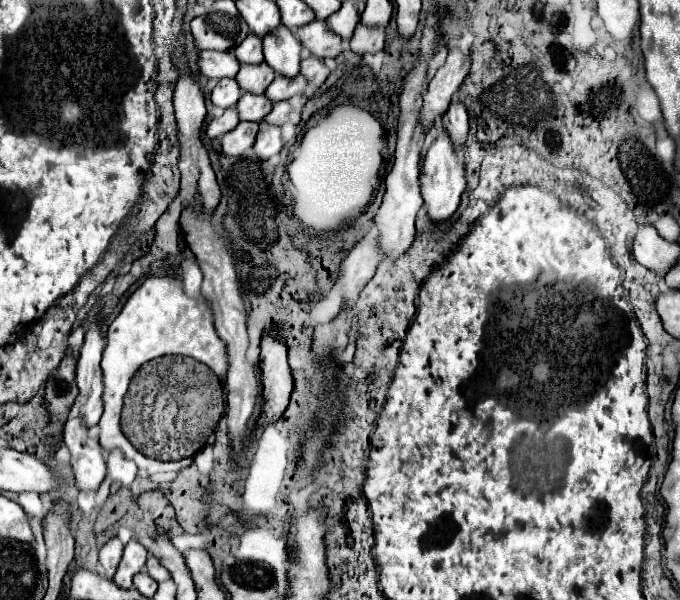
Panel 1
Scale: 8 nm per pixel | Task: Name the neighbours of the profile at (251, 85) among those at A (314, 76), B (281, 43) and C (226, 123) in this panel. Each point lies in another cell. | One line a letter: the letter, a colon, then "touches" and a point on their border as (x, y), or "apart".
A: apart
B: touches (270, 66)
C: apart

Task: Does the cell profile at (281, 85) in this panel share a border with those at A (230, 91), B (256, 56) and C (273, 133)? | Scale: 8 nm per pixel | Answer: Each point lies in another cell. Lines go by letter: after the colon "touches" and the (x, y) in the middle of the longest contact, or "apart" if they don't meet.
A: apart
B: apart
C: apart

